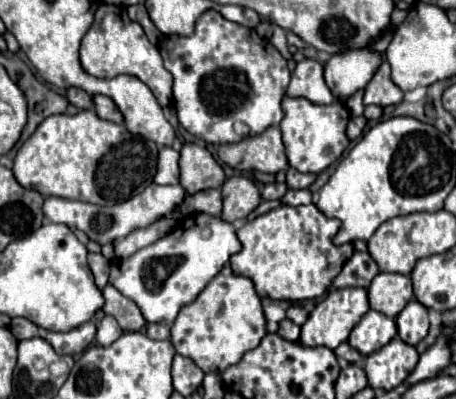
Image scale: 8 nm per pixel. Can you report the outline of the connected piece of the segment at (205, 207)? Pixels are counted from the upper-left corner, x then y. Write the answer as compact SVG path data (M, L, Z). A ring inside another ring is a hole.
M202 190L202 194L192 194L192 196L186 194L180 204L180 212L186 216L186 214L190 214L190 210L220 216L220 212L222 212L220 190Z

